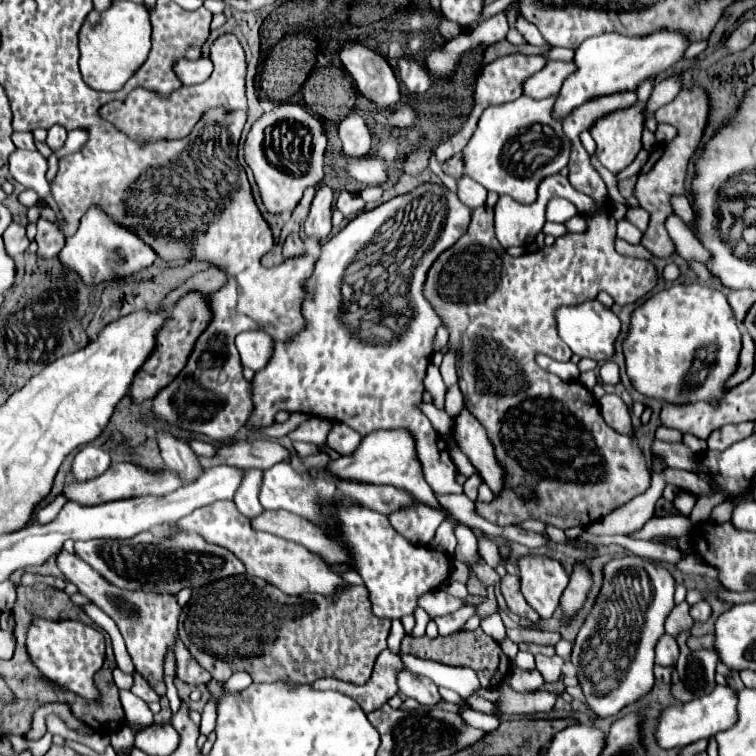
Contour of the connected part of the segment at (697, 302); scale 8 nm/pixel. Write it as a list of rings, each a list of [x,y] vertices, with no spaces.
[[[699,282],[687,286],[673,286],[657,292],[645,300],[631,316],[629,338],[623,344],[627,374],[633,386],[647,398],[655,398],[671,404],[689,404],[691,400],[717,402],[721,398],[723,382],[735,372],[737,356],[741,350],[741,334],[735,314],[721,290],[703,286]]]

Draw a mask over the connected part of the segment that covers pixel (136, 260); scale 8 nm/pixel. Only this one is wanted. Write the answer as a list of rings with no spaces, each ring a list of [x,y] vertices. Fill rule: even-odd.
[[[91,208],[79,224],[79,230],[67,238],[65,248],[59,252],[57,260],[63,268],[73,270],[87,286],[99,286],[103,282],[123,280],[127,276],[139,274],[141,270],[147,270],[155,262],[155,252],[145,246],[137,236],[133,236],[129,230],[121,228],[119,224],[113,224],[101,208]],[[125,254],[125,256],[117,256]]]

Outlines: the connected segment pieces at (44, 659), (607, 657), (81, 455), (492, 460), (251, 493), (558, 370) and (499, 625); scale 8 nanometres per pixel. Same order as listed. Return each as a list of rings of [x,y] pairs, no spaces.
[[[35,616],[27,630],[27,652],[31,656],[33,666],[49,682],[63,686],[65,690],[69,690],[85,700],[101,698],[93,676],[103,666],[105,638],[93,626],[87,626],[77,620],[49,620],[49,618]]]
[[[629,554],[623,558],[613,558],[605,566],[605,582],[603,582],[601,594],[599,594],[589,618],[581,626],[577,640],[573,644],[573,654],[571,654],[571,662],[579,664],[579,668],[577,668],[579,686],[585,694],[585,704],[593,716],[597,716],[597,718],[615,716],[625,706],[635,704],[639,698],[643,698],[651,692],[651,688],[655,684],[655,676],[653,676],[655,644],[657,644],[659,636],[665,632],[663,630],[665,618],[669,616],[669,612],[675,606],[673,594],[675,594],[675,578],[669,572],[669,568],[663,564]]]
[[[87,444],[85,448],[81,448],[75,454],[75,460],[71,464],[71,474],[75,480],[83,482],[83,480],[93,480],[97,476],[101,476],[107,470],[107,462],[111,462],[109,452],[95,448],[91,444]]]
[[[467,408],[457,414],[455,424],[453,424],[453,440],[461,448],[461,452],[471,460],[475,470],[479,472],[481,480],[491,488],[493,496],[501,496],[505,490],[505,468],[497,462],[493,444],[487,438],[485,428],[477,422],[475,416]]]
[[[245,470],[245,480],[241,482],[241,490],[237,490],[235,494],[233,502],[237,510],[247,518],[257,518],[257,514],[263,512],[259,498],[257,498],[261,476],[263,476],[261,470]]]
[[[537,356],[537,364],[543,370],[559,376],[565,382],[571,382],[571,380],[577,380],[579,378],[579,368],[573,362],[557,362],[557,360],[549,358],[549,356]]]
[[[489,614],[489,616],[481,618],[481,626],[485,626],[485,632],[489,636],[493,636],[497,642],[505,638],[505,624],[499,614]]]

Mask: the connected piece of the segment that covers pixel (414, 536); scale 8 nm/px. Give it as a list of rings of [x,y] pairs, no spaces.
[[[417,502],[411,508],[405,508],[405,510],[391,514],[389,522],[411,544],[427,546],[437,530],[437,526],[443,522],[443,518],[445,518],[443,512],[433,512],[425,504]]]

